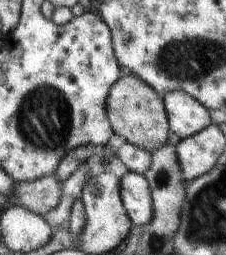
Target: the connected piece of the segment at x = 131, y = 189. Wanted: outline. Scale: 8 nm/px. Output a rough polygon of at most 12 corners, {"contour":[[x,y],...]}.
{"contour":[[127,172],[121,201],[132,225],[153,219],[153,198],[144,174]]}

